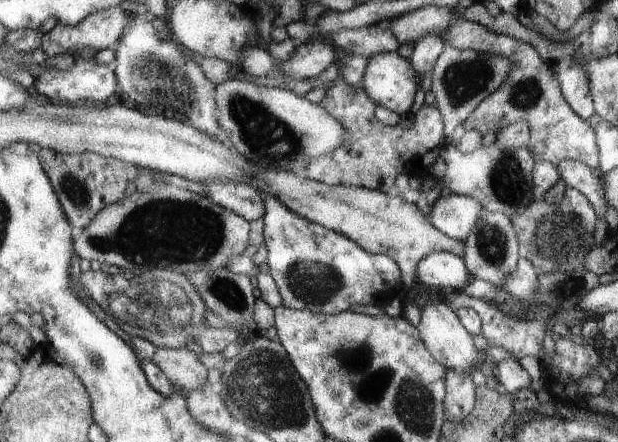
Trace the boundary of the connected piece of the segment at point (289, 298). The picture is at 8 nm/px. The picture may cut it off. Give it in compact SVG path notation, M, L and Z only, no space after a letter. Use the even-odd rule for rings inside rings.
M257 192L259 192L259 200L264 205L262 236L267 250L265 262L269 267L268 273L280 294L281 306L300 311L336 315L347 311L351 304L373 304L373 306L383 307L389 300L397 296L402 286L400 270L387 255L365 252L346 236L305 220L283 206L276 198L264 192Z

